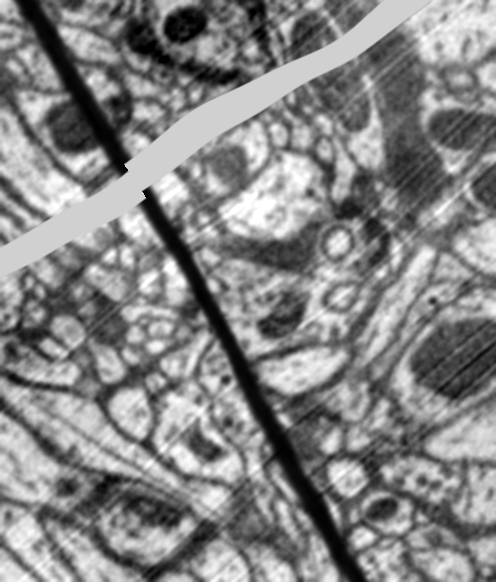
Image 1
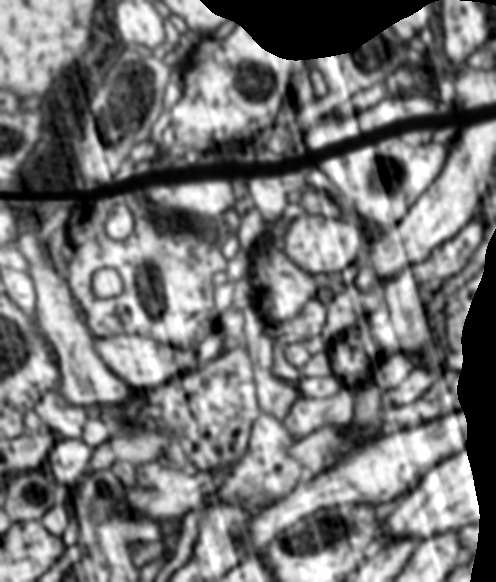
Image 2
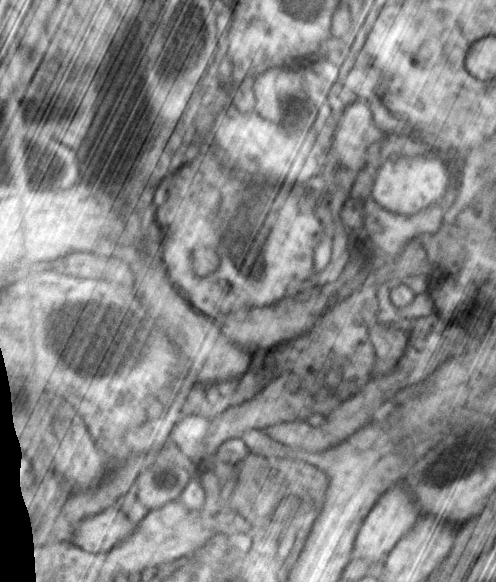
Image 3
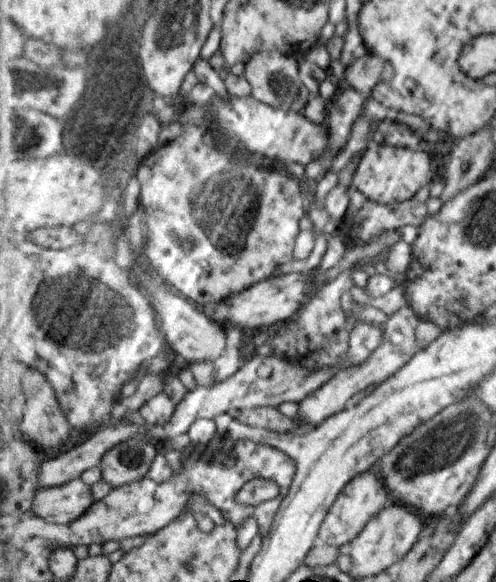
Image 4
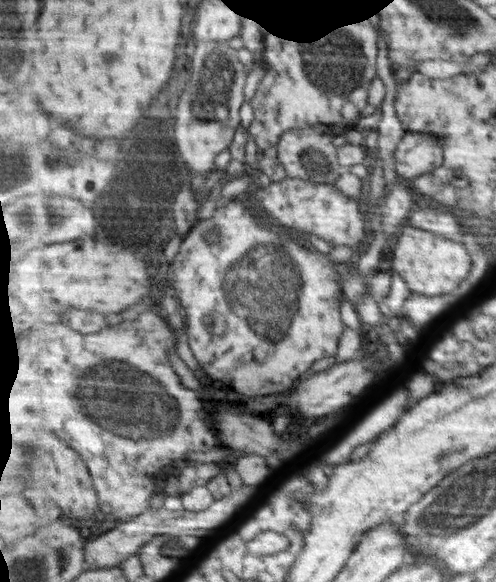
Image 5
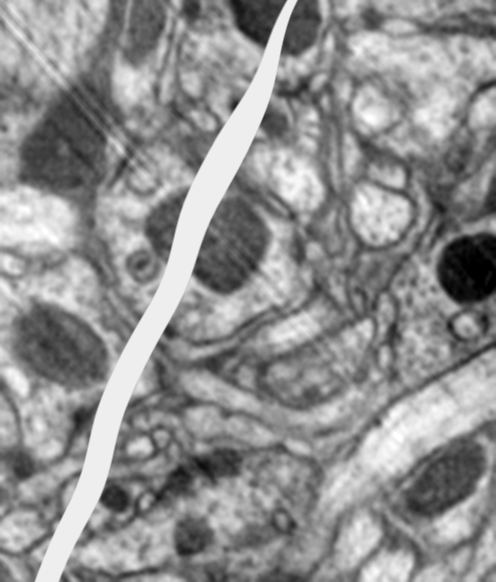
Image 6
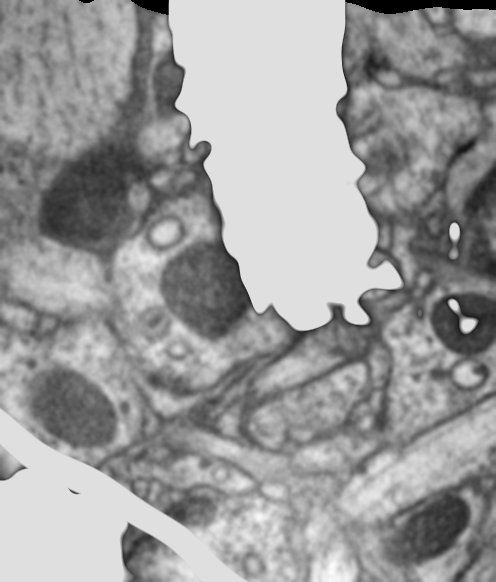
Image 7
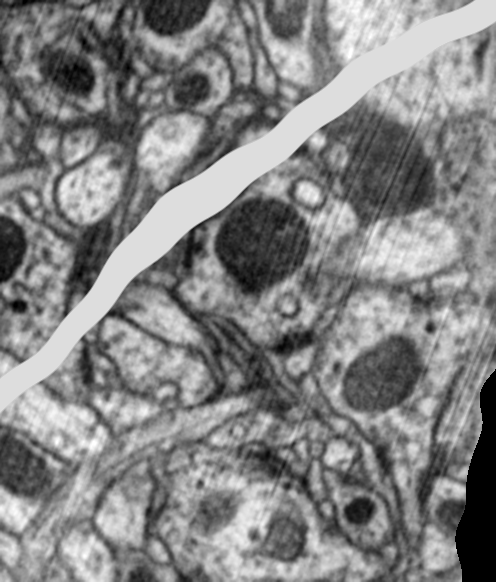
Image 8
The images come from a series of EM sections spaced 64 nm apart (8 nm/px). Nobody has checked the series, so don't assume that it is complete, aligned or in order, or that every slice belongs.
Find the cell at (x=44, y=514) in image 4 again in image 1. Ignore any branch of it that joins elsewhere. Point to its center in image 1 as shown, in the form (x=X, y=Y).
(x=444, y=566)

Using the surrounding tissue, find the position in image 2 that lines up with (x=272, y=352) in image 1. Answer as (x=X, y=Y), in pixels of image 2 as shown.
(x=156, y=343)

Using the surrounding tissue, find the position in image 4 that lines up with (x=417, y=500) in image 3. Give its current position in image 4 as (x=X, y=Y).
(x=382, y=492)

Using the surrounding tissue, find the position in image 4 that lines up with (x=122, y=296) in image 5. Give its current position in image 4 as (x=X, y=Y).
(x=84, y=210)

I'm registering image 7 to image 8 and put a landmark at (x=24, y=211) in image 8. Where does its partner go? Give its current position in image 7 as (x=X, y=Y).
(x=430, y=290)

